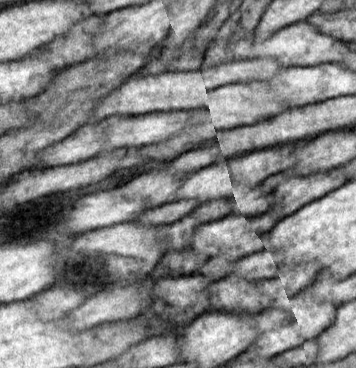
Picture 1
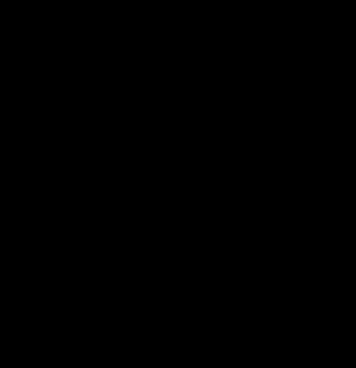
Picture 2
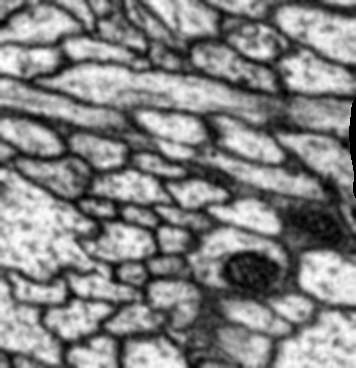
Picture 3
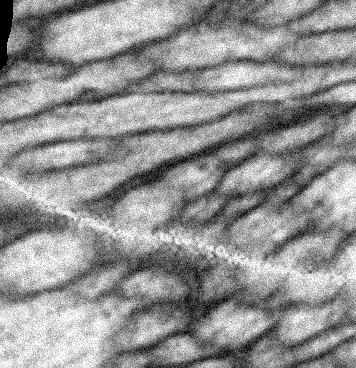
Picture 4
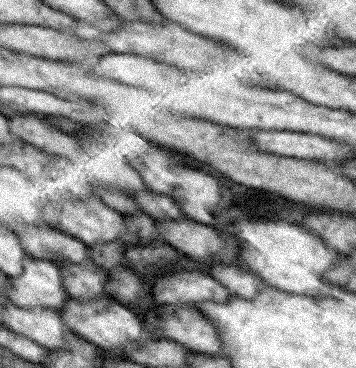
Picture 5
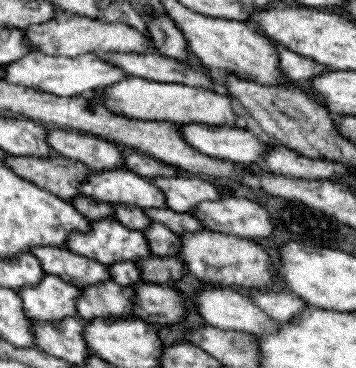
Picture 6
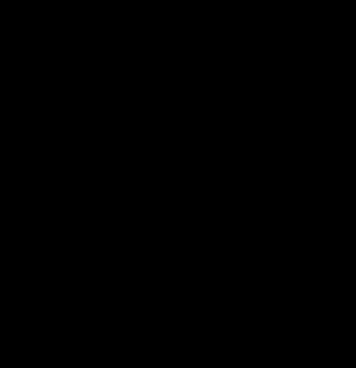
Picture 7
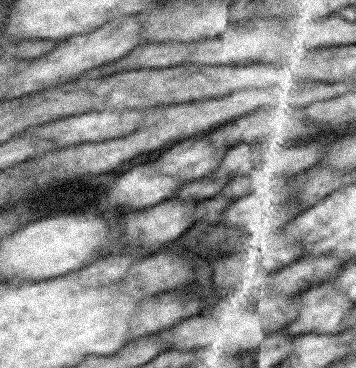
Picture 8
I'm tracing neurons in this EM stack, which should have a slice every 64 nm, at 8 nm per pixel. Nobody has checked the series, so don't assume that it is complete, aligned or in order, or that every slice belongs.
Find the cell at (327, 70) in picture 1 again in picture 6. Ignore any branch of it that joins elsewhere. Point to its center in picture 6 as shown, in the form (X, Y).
(64, 76)

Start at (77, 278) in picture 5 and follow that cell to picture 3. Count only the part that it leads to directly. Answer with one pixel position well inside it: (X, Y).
(142, 318)

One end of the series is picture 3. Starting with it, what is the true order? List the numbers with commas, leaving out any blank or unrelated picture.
3, 1, 6, 8, 4, 5

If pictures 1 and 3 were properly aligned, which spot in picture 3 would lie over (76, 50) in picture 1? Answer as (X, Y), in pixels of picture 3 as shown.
(263, 52)

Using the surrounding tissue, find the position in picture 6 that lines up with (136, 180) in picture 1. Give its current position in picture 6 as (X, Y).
(215, 191)

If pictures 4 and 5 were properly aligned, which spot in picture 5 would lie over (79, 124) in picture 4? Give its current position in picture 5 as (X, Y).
(265, 112)

